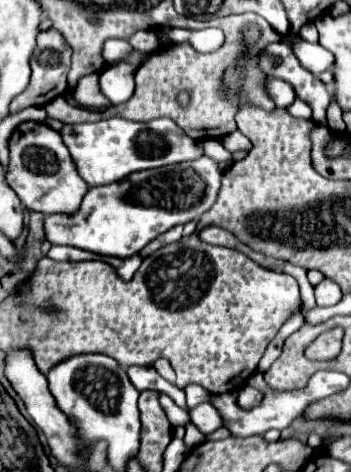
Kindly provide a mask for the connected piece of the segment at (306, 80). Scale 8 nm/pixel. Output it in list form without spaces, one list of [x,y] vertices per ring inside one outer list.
[[[290,42],[270,44],[260,56],[260,66],[268,76],[290,82],[298,98],[312,106],[312,120],[320,126],[326,124],[330,94],[326,86],[300,64],[300,60],[294,56],[294,50],[290,48]]]

